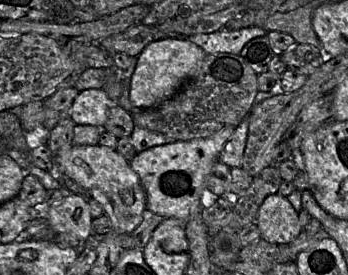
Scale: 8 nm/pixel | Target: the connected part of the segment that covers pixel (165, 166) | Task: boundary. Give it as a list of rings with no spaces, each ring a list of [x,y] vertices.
[[[225,126],[217,133],[189,141],[175,141],[142,151],[129,162],[138,174],[146,193],[146,207],[163,218],[182,222],[188,219],[194,204],[205,195],[205,180],[236,127]]]

